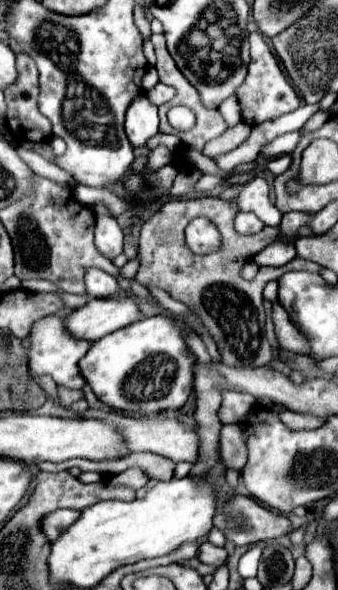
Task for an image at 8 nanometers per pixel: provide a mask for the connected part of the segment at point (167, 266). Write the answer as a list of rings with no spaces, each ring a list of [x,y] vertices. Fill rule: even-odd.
[[[178,198],[166,202],[144,226],[140,234],[140,246],[138,254],[142,260],[142,266],[138,270],[138,282],[142,286],[158,286],[166,290],[172,298],[184,302],[190,310],[198,314],[202,324],[210,330],[218,352],[222,356],[222,362],[230,366],[266,366],[272,360],[272,348],[264,336],[264,306],[262,306],[262,290],[266,282],[278,280],[282,274],[290,270],[308,270],[308,272],[320,272],[322,266],[308,262],[308,260],[292,260],[282,268],[260,268],[258,276],[254,280],[242,280],[240,268],[246,260],[250,260],[254,254],[260,252],[272,242],[278,240],[280,230],[266,230],[266,234],[254,234],[254,236],[240,236],[234,230],[234,216],[238,212],[234,206],[230,206],[228,200],[222,198]],[[196,216],[206,216],[212,222],[218,224],[218,230],[222,234],[222,248],[218,252],[196,256],[188,250],[184,242],[184,228],[188,222]]]

